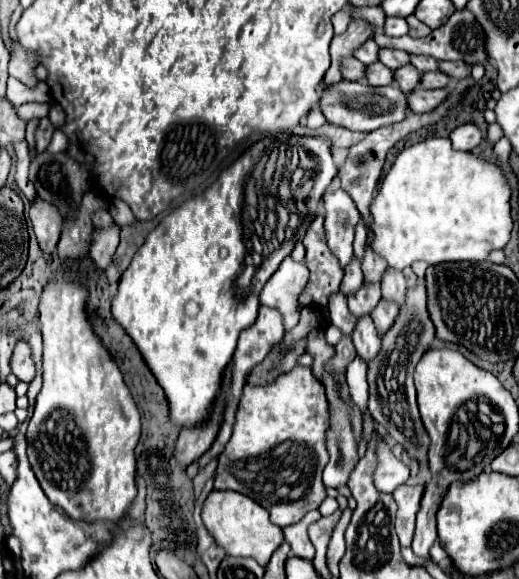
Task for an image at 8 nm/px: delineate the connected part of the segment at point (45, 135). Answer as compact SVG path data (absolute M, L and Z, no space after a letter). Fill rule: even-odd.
M42 118L38 128L36 128L36 152L44 152L46 150L46 146L52 140L52 134L54 134L52 122L48 118Z

